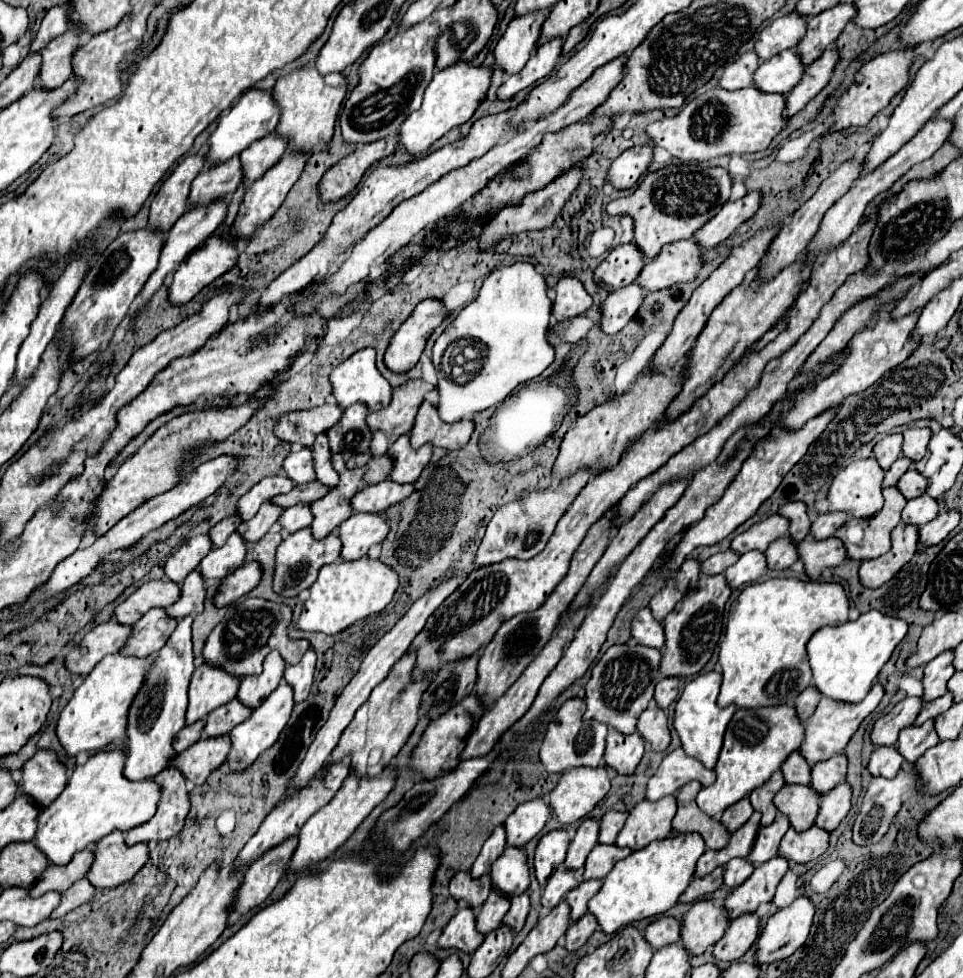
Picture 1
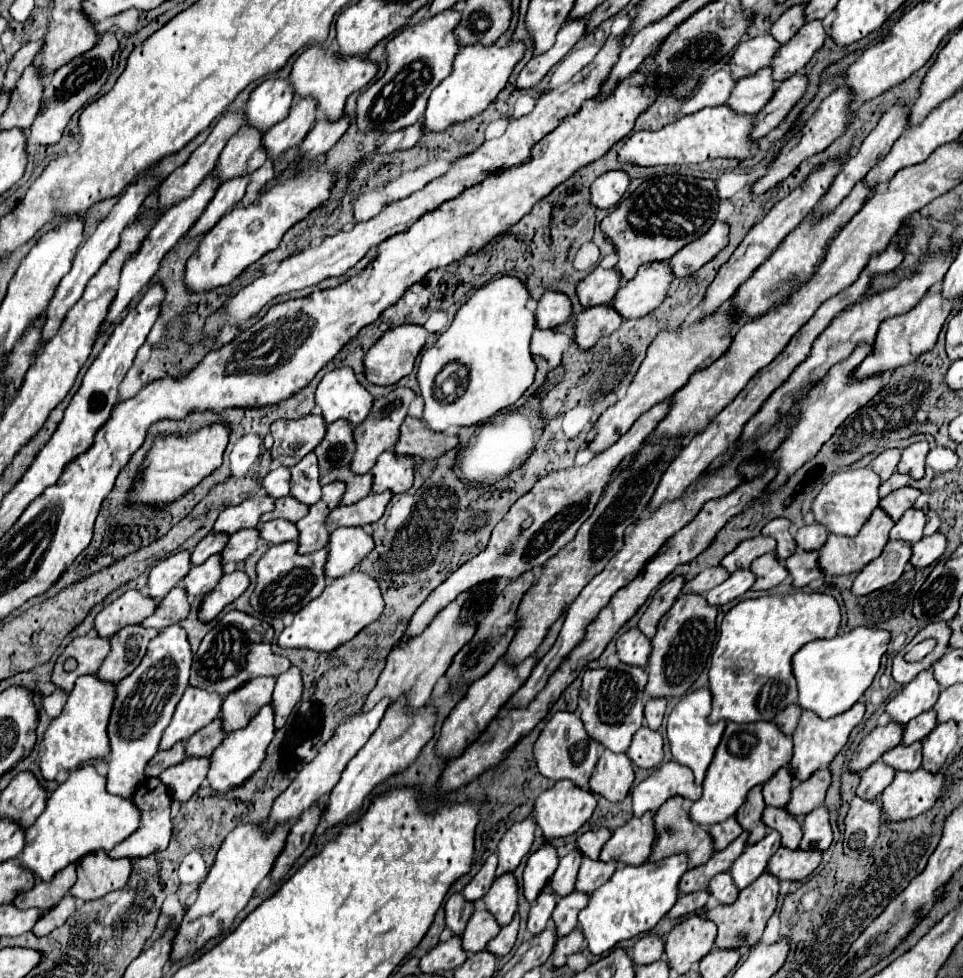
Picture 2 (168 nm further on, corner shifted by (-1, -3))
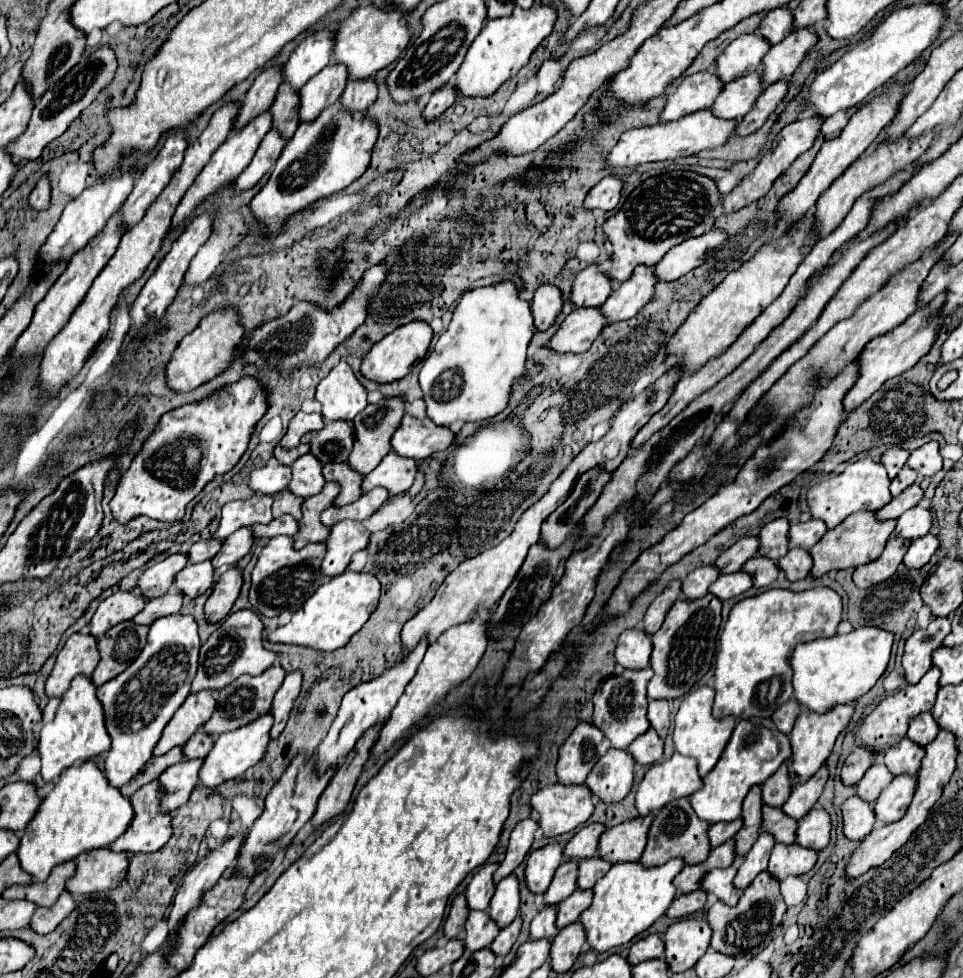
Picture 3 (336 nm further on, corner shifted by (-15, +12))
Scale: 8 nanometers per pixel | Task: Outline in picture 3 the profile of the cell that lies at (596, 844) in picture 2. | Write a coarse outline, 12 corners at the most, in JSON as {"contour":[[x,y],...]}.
{"contour":[[582,827],[564,847],[564,861],[596,857],[606,827]]}

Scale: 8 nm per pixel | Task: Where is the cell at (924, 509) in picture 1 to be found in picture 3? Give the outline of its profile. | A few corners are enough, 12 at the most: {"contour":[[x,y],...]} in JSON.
{"contour":[[912,507],[896,519],[894,535],[920,539],[932,527],[928,509]]}

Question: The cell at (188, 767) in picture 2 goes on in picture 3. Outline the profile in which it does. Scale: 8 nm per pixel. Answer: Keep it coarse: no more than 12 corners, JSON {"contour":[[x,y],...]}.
{"contour":[[202,759],[180,761],[158,777],[160,811],[188,801]]}

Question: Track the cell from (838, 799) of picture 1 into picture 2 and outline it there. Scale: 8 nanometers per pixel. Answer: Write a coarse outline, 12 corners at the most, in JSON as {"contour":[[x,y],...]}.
{"contour":[[830,810],[806,814],[800,848],[826,850],[832,844]]}

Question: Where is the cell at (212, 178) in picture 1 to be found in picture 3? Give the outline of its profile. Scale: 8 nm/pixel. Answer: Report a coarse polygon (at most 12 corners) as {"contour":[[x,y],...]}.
{"contour":[[282,83],[270,107],[274,127],[290,139],[300,125],[300,93]]}

